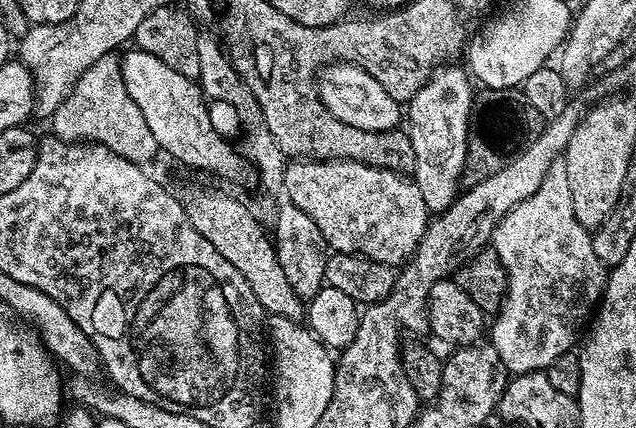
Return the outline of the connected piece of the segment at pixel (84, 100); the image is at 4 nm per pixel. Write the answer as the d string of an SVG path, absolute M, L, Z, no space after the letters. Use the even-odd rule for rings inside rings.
M112 53L94 60L82 74L77 75L71 91L64 96L60 108L52 115L50 126L51 134L57 139L100 143L131 163L148 165L158 155L154 133L150 133L150 125L146 125L142 109L134 105L134 97L126 93L120 59Z

